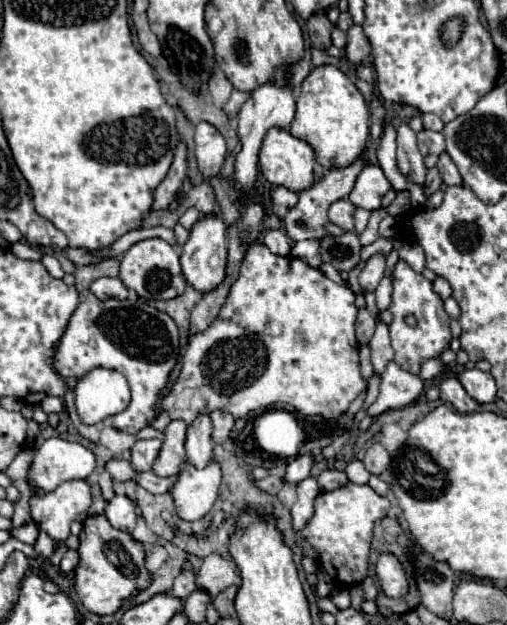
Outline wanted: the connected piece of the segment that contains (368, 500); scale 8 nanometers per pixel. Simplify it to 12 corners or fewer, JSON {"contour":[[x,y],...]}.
{"contour":[[346,483],[316,497],[300,535],[332,581],[366,577],[390,501]]}

